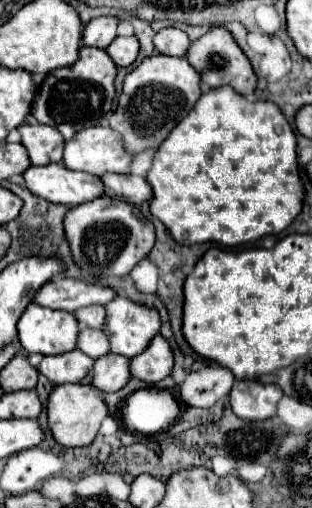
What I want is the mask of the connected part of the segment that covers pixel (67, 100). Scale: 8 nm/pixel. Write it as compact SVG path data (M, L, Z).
M81 47L79 59L73 65L55 69L45 77L33 99L31 113L39 123L51 125L65 139L71 139L75 131L99 125L97 119L101 119L111 111L115 99L115 87L113 87L115 75L117 75L117 67L103 49Z

